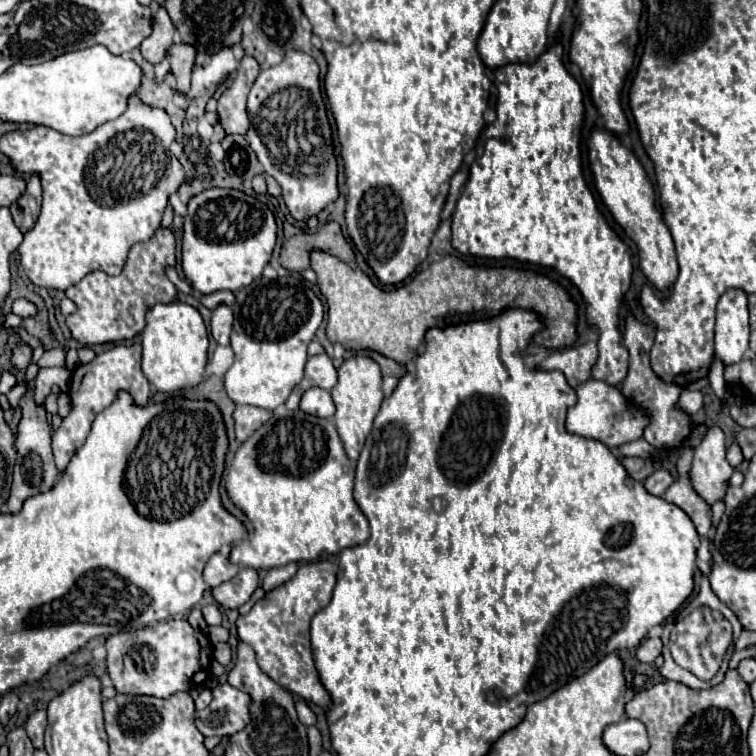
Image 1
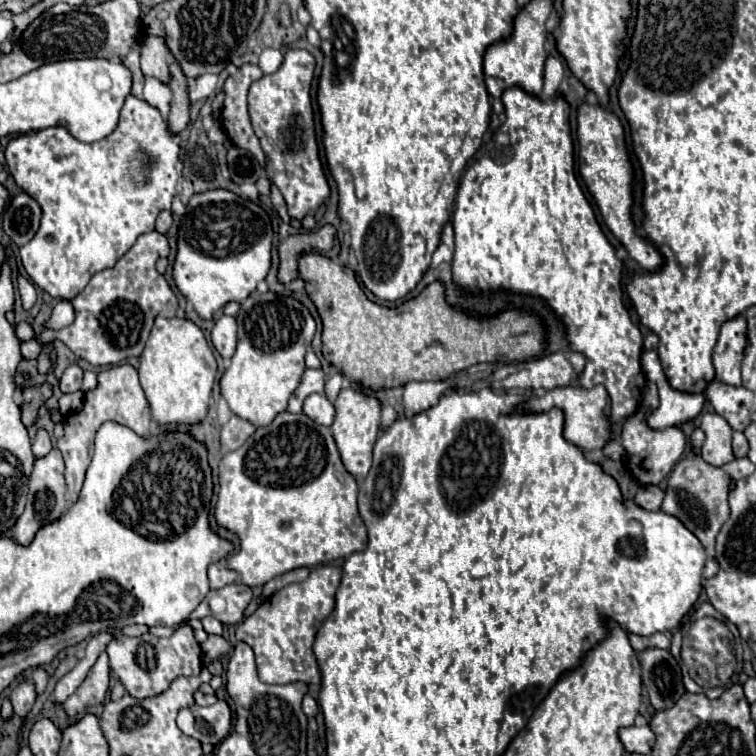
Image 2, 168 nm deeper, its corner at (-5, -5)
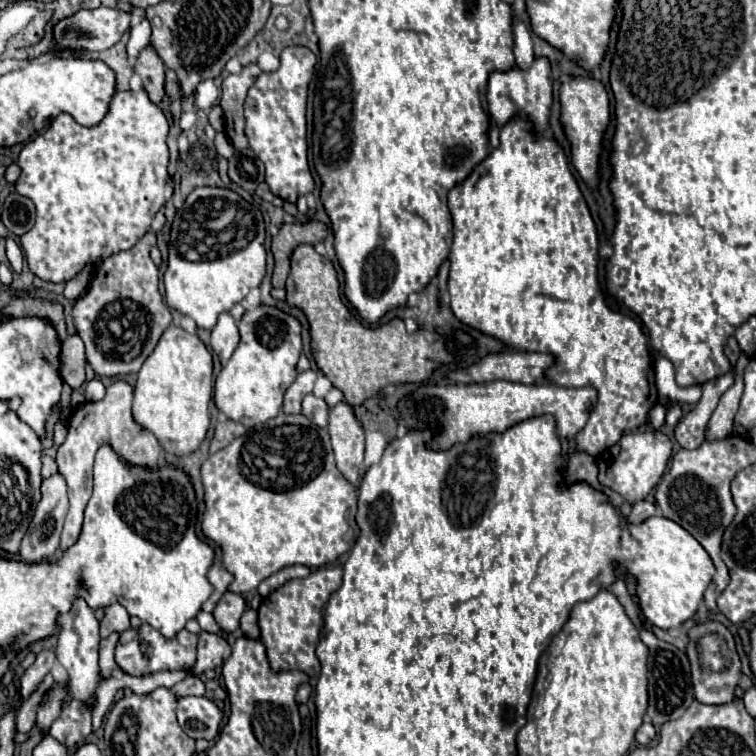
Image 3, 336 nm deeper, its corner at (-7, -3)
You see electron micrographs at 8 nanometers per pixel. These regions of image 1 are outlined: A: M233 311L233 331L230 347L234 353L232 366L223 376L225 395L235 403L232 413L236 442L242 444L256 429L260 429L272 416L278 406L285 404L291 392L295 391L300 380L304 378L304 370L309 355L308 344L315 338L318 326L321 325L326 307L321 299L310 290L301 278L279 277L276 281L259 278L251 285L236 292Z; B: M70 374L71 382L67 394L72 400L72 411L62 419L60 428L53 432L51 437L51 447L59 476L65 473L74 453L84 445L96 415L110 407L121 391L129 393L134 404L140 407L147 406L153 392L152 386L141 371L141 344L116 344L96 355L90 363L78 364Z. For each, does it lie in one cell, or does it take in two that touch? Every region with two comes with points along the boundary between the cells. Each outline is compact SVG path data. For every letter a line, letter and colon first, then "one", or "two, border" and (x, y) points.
A: two, border (235, 406), (249, 404), (271, 412)
B: one

